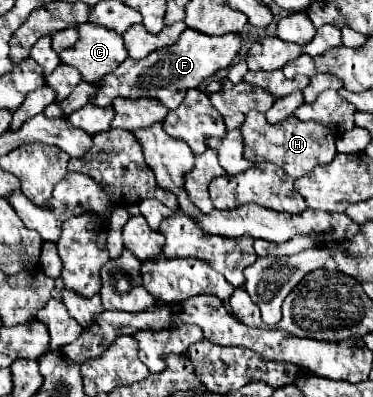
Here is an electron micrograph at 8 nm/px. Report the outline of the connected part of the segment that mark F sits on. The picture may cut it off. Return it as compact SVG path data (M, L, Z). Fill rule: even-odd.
M185 29L183 37L171 49L157 49L143 59L127 59L115 73L103 77L99 81L99 95L91 99L95 105L109 105L115 97L155 97L163 101L169 109L181 105L185 91L199 87L207 77L217 73L219 69L227 69L233 57L241 51L243 39L239 33L227 33L221 37L209 37L195 29Z

